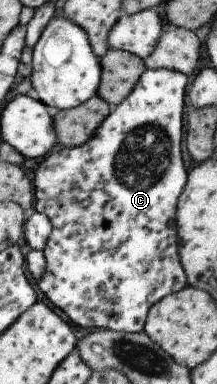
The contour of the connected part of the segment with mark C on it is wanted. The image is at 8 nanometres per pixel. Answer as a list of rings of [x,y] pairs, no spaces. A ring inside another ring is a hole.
[[[165,69],[145,70],[137,79],[132,91],[118,105],[111,107],[110,113],[101,121],[97,130],[90,139],[81,146],[62,148],[55,153],[47,154],[36,165],[36,171],[29,172],[34,182],[36,213],[42,214],[51,225],[51,232],[46,238],[42,255],[45,261],[43,274],[37,280],[37,287],[43,295],[57,307],[59,311],[77,325],[77,327],[97,327],[117,332],[139,332],[143,330],[146,314],[157,301],[168,294],[176,293],[186,286],[186,278],[178,259],[178,238],[176,229],[171,225],[177,199],[186,183],[185,169],[181,159],[181,127],[183,127],[183,99],[185,99],[185,86],[187,76]]]

